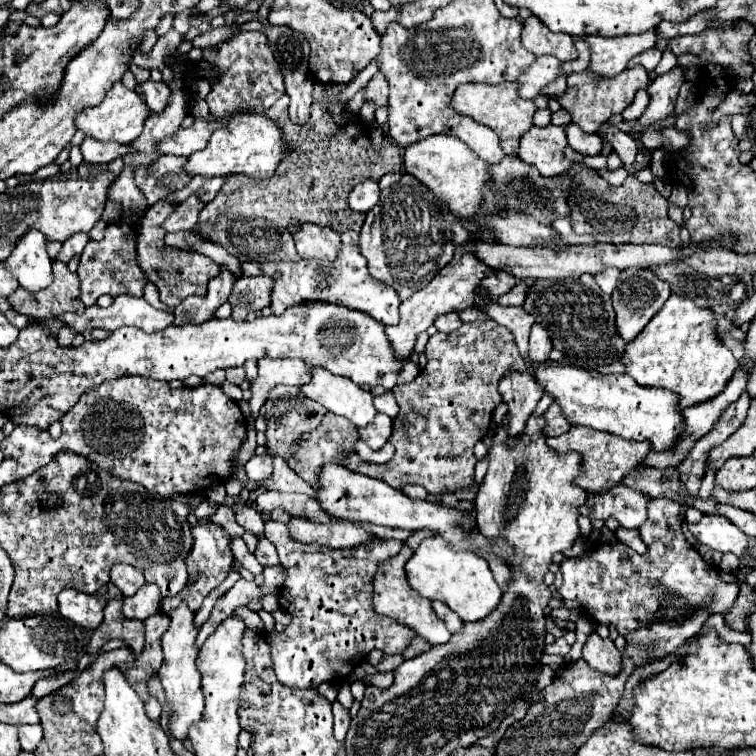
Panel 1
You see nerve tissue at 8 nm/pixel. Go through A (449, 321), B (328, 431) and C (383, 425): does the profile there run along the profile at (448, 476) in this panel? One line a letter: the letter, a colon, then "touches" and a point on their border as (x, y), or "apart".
A: touches (450, 331)
B: touches (348, 454)
C: touches (392, 429)

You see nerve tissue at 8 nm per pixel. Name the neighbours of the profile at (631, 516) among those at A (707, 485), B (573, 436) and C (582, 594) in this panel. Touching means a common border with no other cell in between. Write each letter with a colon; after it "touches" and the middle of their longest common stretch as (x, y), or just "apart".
A: apart
B: touches (603, 491)
C: touches (647, 514)

